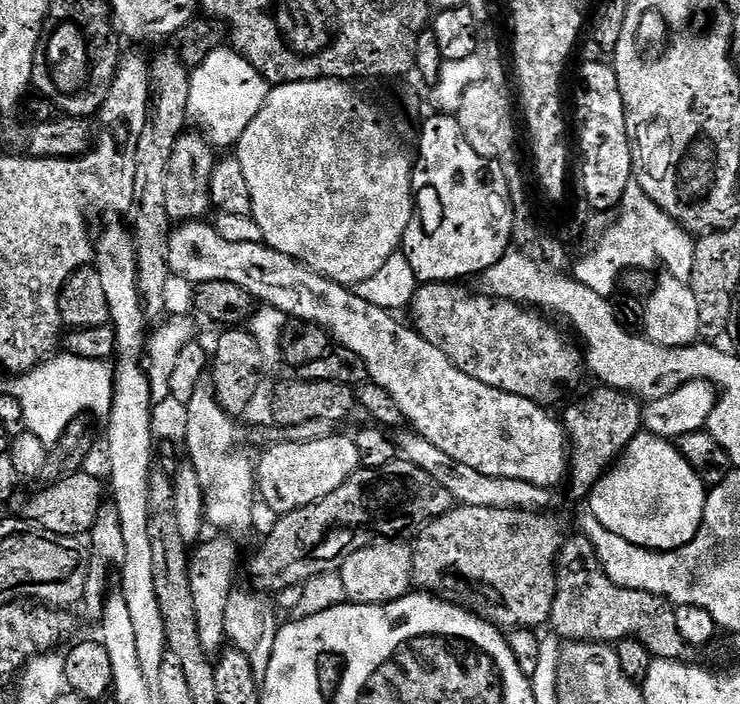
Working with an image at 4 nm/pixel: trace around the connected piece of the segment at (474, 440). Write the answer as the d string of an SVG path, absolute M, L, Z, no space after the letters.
M184 222L171 229L168 235L168 264L173 277L181 276L189 280L192 286L206 282L234 282L234 286L242 286L242 290L252 295L253 301L274 307L293 321L321 324L329 337L335 343L336 340L340 343L337 345L343 351L353 352L357 360L366 362L371 383L382 387L394 398L405 421L420 432L422 438L434 442L438 450L450 454L450 458L482 474L490 474L494 478L518 478L540 488L557 487L556 484L567 477L570 468L567 432L564 431L563 423L548 414L548 410L536 400L503 392L494 386L486 386L486 382L478 382L478 378L470 378L470 374L458 370L447 354L420 335L415 327L408 325L407 328L402 321L395 320L397 317L391 311L371 305L351 287L319 276L313 268L308 268L265 243L226 242L226 238L222 238L222 234L218 234L211 223L206 223Z

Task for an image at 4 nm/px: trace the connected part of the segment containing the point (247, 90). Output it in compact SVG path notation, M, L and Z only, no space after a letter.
M228 46L211 52L201 65L191 71L189 77L189 119L203 127L200 128L215 147L235 147L265 104L270 91L267 77L237 50Z

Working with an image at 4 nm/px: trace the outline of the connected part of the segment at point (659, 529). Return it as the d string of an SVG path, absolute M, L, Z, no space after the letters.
M649 432L635 436L623 456L591 489L590 515L628 542L652 551L672 551L690 543L706 515L706 485L682 458L679 447Z

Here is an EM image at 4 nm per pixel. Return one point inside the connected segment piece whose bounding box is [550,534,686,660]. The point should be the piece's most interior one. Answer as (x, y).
(587, 606)

